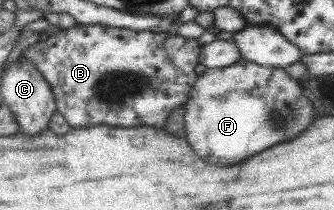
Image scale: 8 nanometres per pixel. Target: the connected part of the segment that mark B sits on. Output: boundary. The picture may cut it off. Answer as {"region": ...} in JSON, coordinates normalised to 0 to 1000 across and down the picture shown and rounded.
{"region":[[[249,119],[153,167],[135,200],[108,200],[63,257],[57,290],[87,290],[135,371],[165,467],[171,529],[216,614],[290,595],[410,605],[440,595],[482,614],[506,543],[560,490],[560,433],[593,371],[581,319],[596,310],[599,229],[584,186],[554,190],[524,152],[455,157],[338,133],[311,119]]]}

